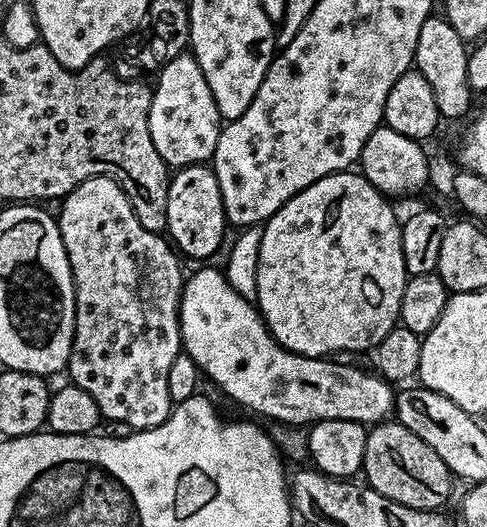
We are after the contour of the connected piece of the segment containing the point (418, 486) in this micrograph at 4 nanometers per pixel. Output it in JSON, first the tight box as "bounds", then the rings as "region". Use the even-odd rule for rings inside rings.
{"bounds":[361,422,453,510],"region":[[[380,422],[368,431],[361,472],[364,477],[367,475],[366,483],[377,494],[401,502],[401,506],[439,510],[451,496],[453,477],[445,462],[437,458],[437,450],[425,446],[413,430],[398,422]]]}

